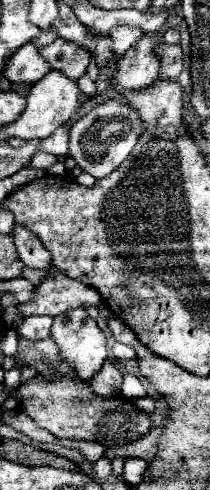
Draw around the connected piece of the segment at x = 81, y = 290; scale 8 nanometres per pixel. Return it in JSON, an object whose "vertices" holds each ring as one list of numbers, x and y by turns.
{"vertices":[[52,269,50,277,36,287,36,297,20,305,24,317,28,315,60,315,68,309,98,305,100,293,76,279,66,277,58,269]]}

